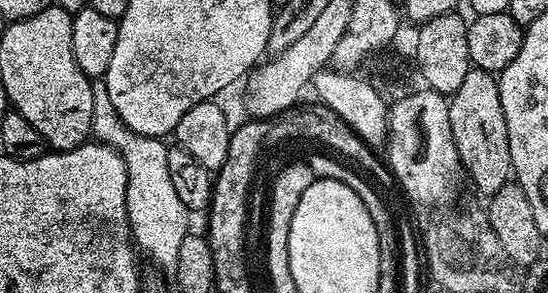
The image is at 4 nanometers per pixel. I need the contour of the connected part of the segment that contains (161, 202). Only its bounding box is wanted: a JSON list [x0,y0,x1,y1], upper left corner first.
[91,81,177,276]

